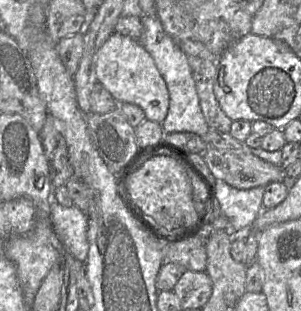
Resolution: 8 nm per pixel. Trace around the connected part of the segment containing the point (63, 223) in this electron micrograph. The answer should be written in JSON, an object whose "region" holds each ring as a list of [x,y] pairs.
{"region":[[[52,202],[50,221],[65,251],[85,264],[89,251],[87,214],[75,205],[64,207]]]}

